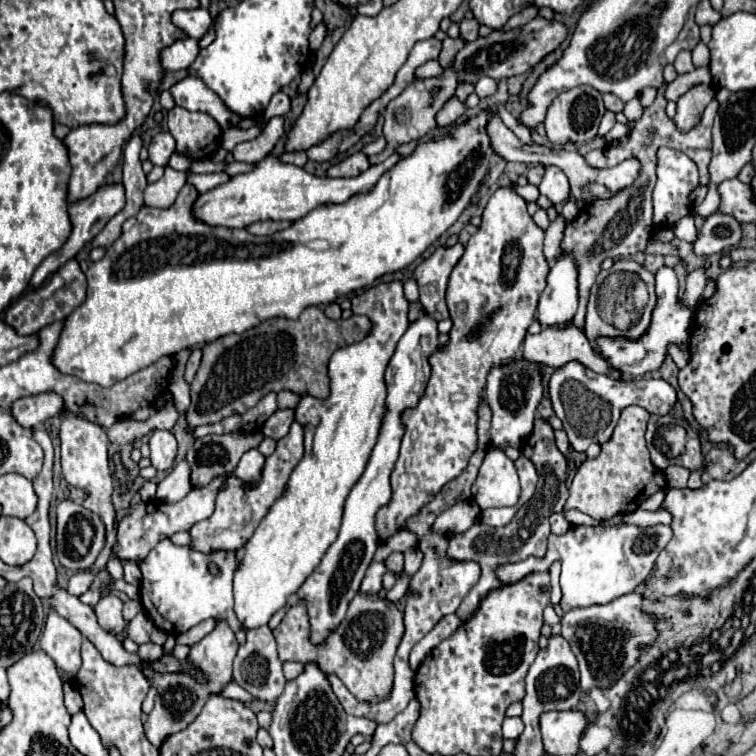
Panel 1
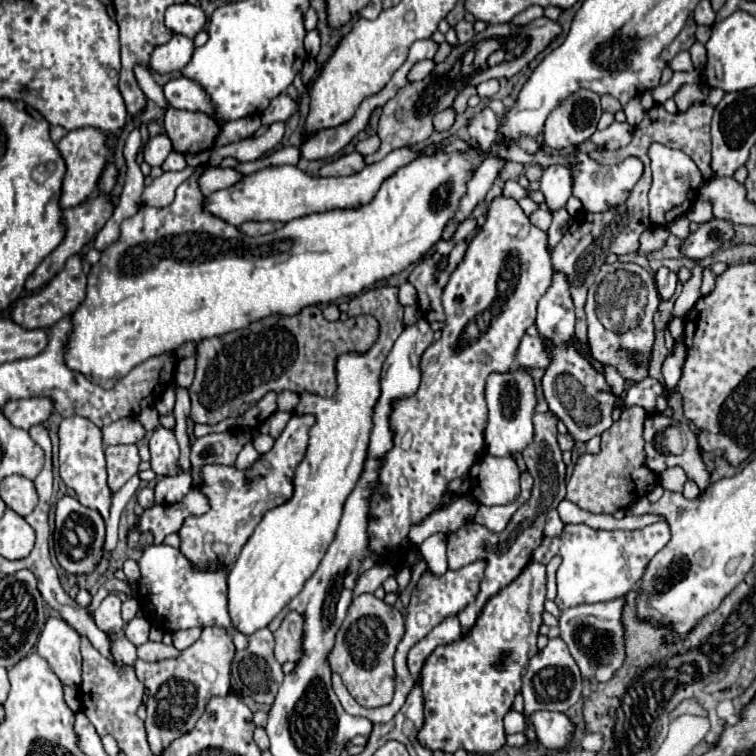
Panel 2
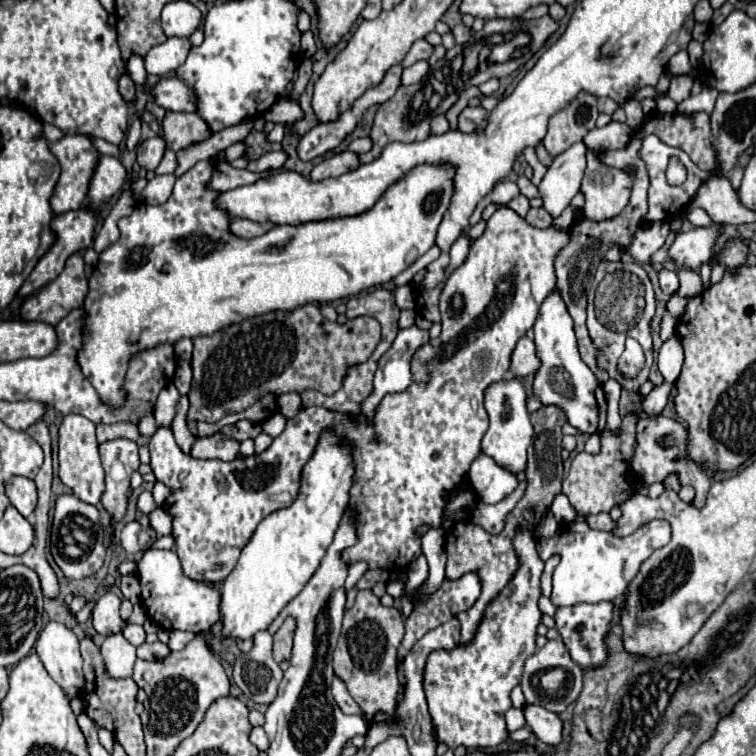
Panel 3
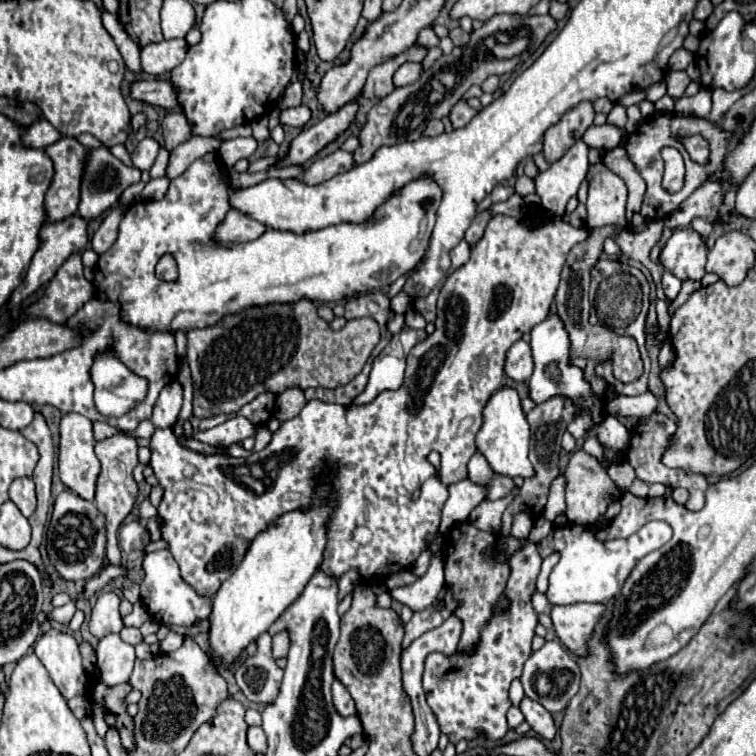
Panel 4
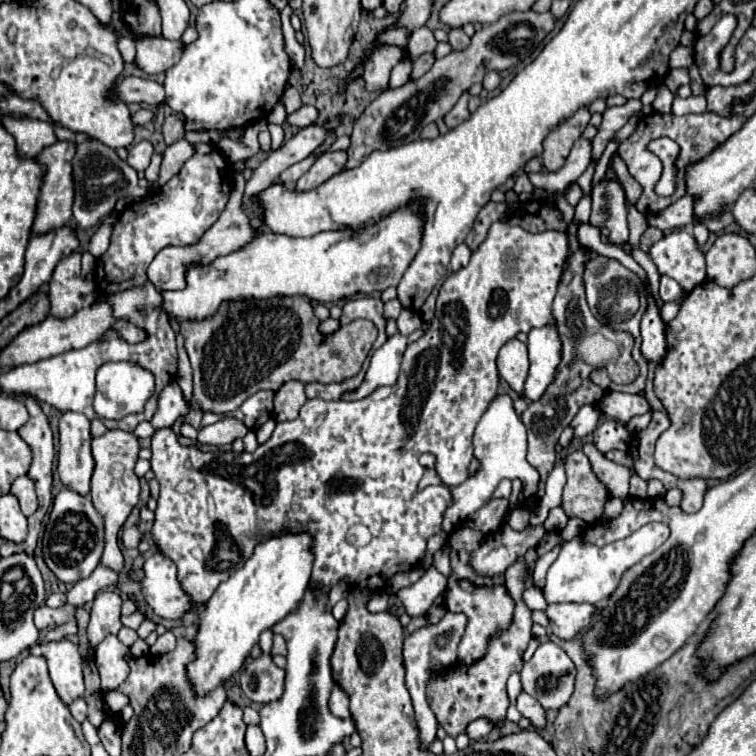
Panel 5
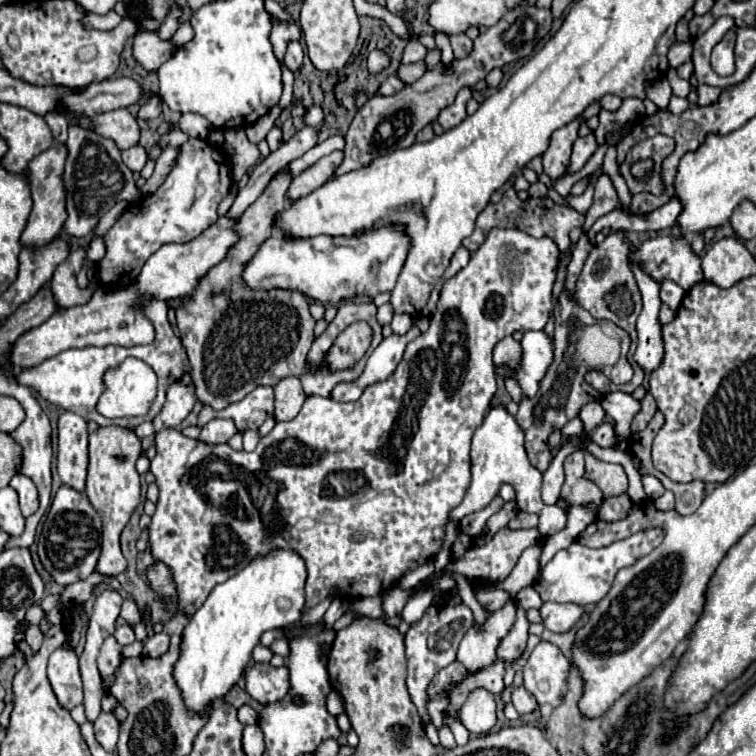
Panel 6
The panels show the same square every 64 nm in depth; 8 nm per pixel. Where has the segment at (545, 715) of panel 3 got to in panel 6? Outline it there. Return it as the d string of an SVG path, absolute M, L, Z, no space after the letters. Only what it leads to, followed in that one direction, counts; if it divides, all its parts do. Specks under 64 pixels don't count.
M524 686L514 688L514 692L512 692L512 704L518 710L518 714L530 714L530 712L538 710L536 698Z

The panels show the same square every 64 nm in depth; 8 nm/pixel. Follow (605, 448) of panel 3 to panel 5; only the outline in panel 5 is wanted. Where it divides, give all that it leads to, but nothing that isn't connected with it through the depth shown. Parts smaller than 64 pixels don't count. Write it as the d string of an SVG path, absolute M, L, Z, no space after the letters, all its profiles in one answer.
M582 450L572 452L566 458L566 476L568 476L568 482L564 486L564 502L562 502L562 508L564 508L566 516L568 518L580 518L586 524L594 524L596 520L600 520L602 512L604 512L604 504L608 502L608 488L594 474L588 456Z

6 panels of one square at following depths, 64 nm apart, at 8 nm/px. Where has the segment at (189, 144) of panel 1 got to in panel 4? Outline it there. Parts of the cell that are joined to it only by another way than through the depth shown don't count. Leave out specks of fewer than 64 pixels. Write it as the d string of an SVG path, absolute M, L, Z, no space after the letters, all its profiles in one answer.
M168 112L162 122L164 132L164 148L174 150L182 142L192 138L192 124L184 116L184 112Z

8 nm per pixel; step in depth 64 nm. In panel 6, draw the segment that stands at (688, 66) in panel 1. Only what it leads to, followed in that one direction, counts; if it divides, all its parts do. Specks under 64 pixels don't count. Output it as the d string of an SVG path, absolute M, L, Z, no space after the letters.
M676 42L676 44L672 44L672 48L668 52L668 62L672 68L678 68L680 64L688 62L690 56L692 56L692 44L690 42L686 42L686 44Z

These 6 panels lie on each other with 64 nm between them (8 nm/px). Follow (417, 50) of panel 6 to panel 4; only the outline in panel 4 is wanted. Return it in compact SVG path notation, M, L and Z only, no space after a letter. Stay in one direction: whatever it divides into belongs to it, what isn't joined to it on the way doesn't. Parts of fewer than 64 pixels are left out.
M426 28L426 30L424 30L424 32L420 32L420 36L418 36L418 44L424 44L426 48L438 46L438 42L440 42L440 38L434 34L434 30L432 30L432 28Z

